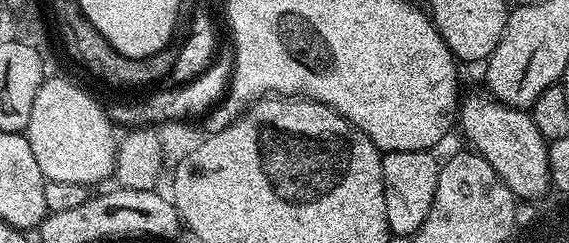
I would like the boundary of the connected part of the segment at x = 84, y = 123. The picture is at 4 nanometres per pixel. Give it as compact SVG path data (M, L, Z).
M47 77L42 83L40 92L36 92L36 104L32 104L32 116L24 131L28 144L32 148L32 156L36 156L36 164L40 164L42 177L51 182L64 184L80 184L93 188L97 182L113 175L118 160L119 139L114 138L116 127L106 116L106 111L86 90L81 90L74 82L66 78Z

